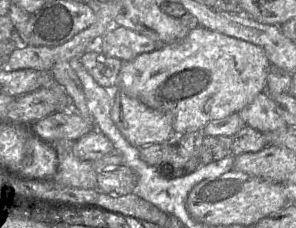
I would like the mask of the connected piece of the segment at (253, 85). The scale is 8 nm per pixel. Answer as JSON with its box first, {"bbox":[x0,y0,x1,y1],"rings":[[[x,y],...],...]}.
{"bbox":[117,25,270,136],"rings":[[[199,25],[180,41],[160,45],[154,51],[123,61],[117,87],[148,107],[167,115],[176,136],[179,136],[186,132],[202,130],[207,123],[237,114],[249,105],[259,93],[266,90],[270,65],[261,47]]]}

